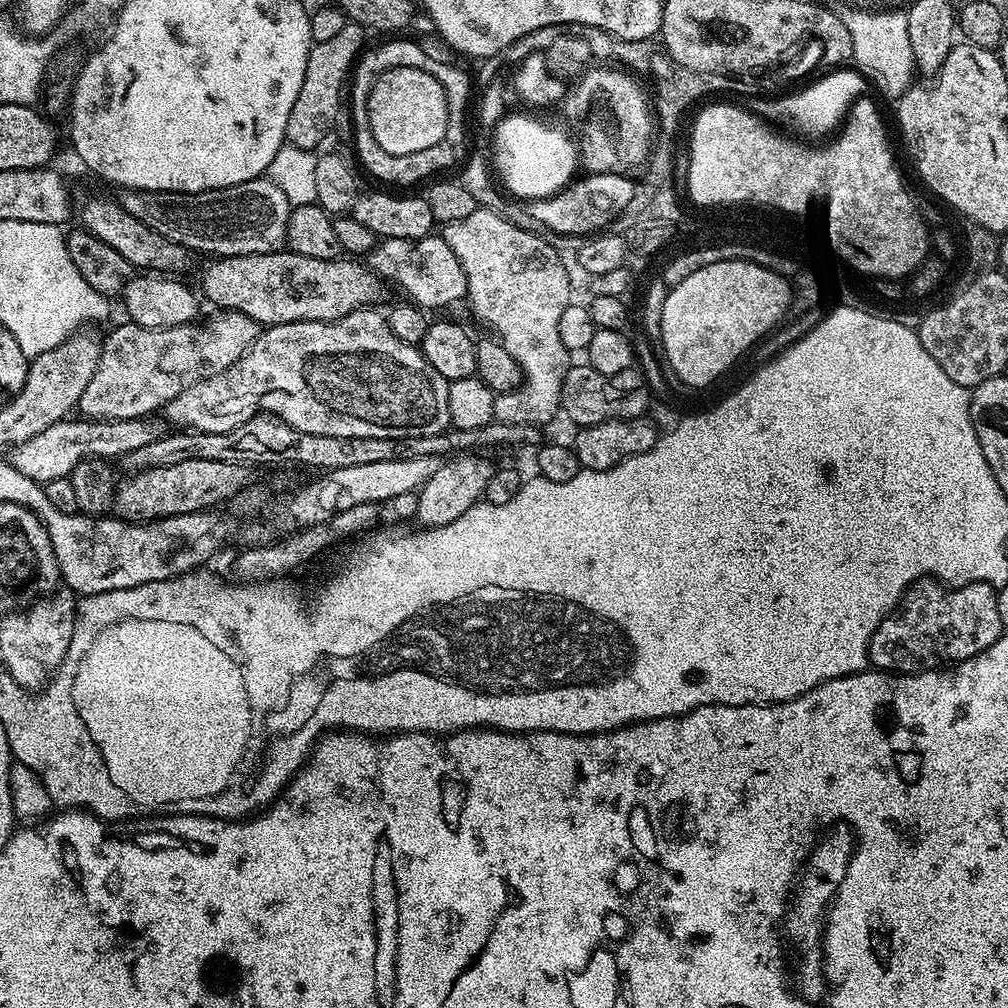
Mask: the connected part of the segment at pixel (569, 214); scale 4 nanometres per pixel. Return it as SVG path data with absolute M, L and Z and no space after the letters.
M589 173L583 178L573 181L552 196L531 201L527 205L530 216L546 225L551 233L588 236L605 229L602 227L611 221L613 223L633 200L636 184L631 177Z

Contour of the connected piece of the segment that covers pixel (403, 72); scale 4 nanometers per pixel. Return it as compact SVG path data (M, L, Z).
M396 68L382 73L369 92L368 112L374 142L389 154L429 149L447 134L446 94L438 79L424 70Z

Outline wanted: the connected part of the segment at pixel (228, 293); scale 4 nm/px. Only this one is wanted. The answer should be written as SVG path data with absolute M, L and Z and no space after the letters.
M289 250L271 252L270 254L250 254L249 256L222 256L209 259L209 264L200 272L200 288L204 296L215 307L230 312L246 314L257 325L271 326L289 324L290 322L330 322L346 318L346 314L357 312L360 308L380 306L390 293L385 284L367 263L356 258L310 258Z

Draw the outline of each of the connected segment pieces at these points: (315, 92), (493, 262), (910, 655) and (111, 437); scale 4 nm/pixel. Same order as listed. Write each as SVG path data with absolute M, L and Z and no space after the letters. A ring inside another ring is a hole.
M346 22L341 32L331 36L327 42L313 43L308 61L306 74L302 82L302 90L298 90L298 98L294 98L294 106L290 110L290 118L286 118L285 141L289 145L311 150L317 148L328 136L336 115L340 112L340 91L345 91L346 81L365 47L365 29L358 24Z
M479 206L467 218L443 225L442 235L446 246L454 250L458 262L462 262L462 270L466 272L466 300L467 303L472 303L473 314L497 332L493 333L498 337L500 345L520 368L522 379L517 388L497 395L494 402L496 420L502 423L545 426L560 412L562 382L570 367L570 353L566 346L562 346L562 338L558 335L558 321L562 318L562 310L566 310L566 306L574 300L567 266L547 244L549 241L545 237L518 230L518 226L506 222L506 218Z
M935 578L917 580L889 616L874 630L868 643L871 667L885 672L911 674L935 670L942 662L959 662L989 648L1005 631L998 618L997 589L974 582L961 588L945 586Z
M152 416L91 422L84 418L72 419L62 419L49 429L42 430L42 434L36 434L34 438L30 438L30 442L19 444L17 448L11 449L6 456L8 463L14 466L14 470L22 470L26 478L47 482L54 478L69 477L74 468L83 460L103 458L112 462L166 435L165 425Z

